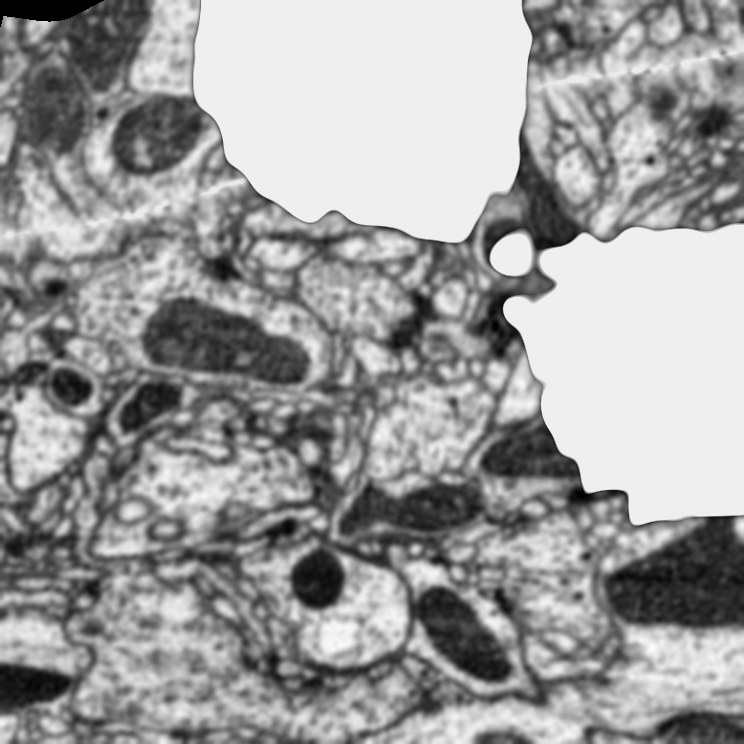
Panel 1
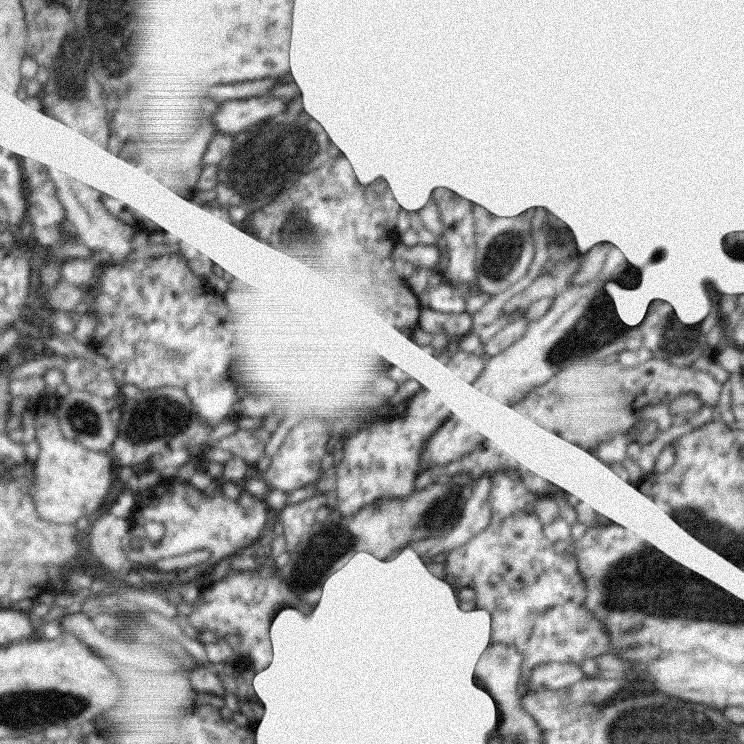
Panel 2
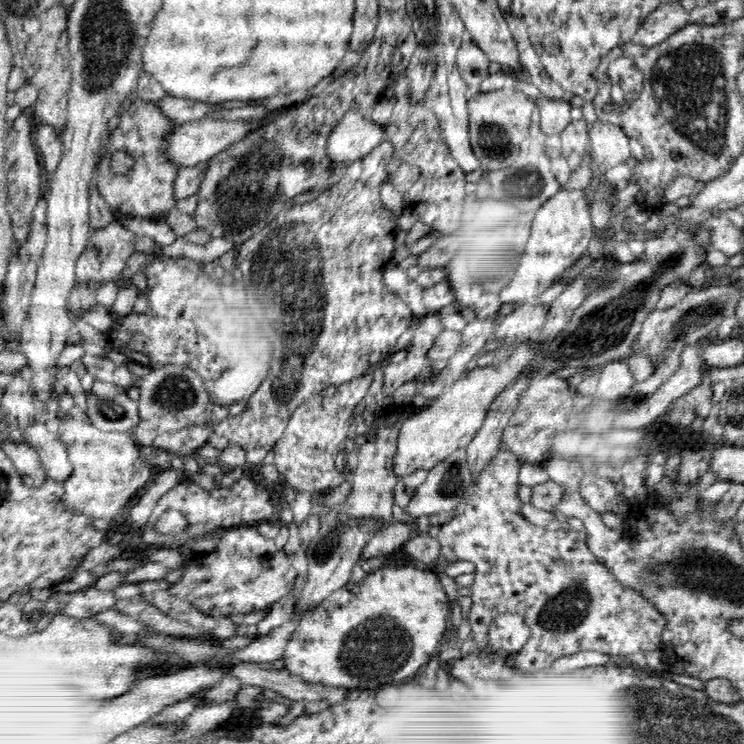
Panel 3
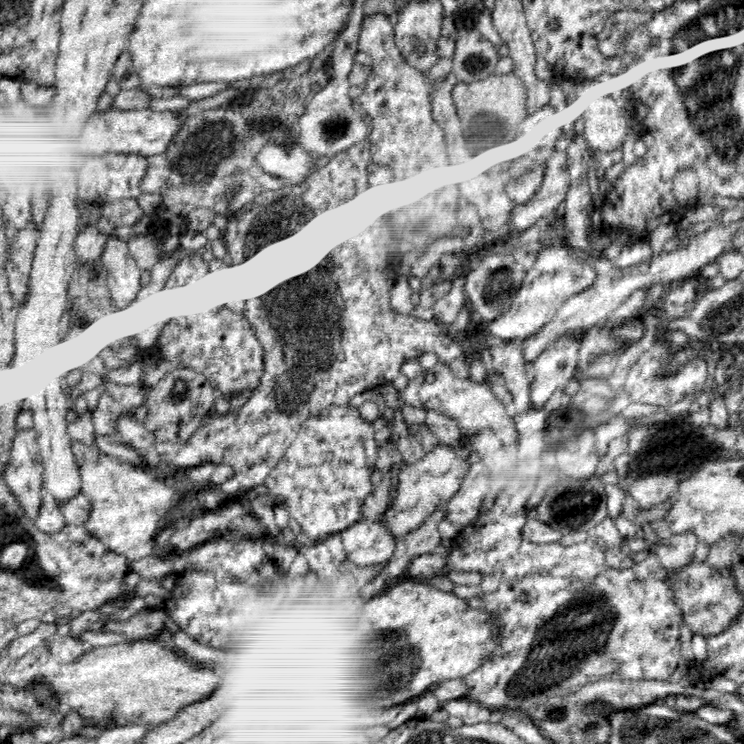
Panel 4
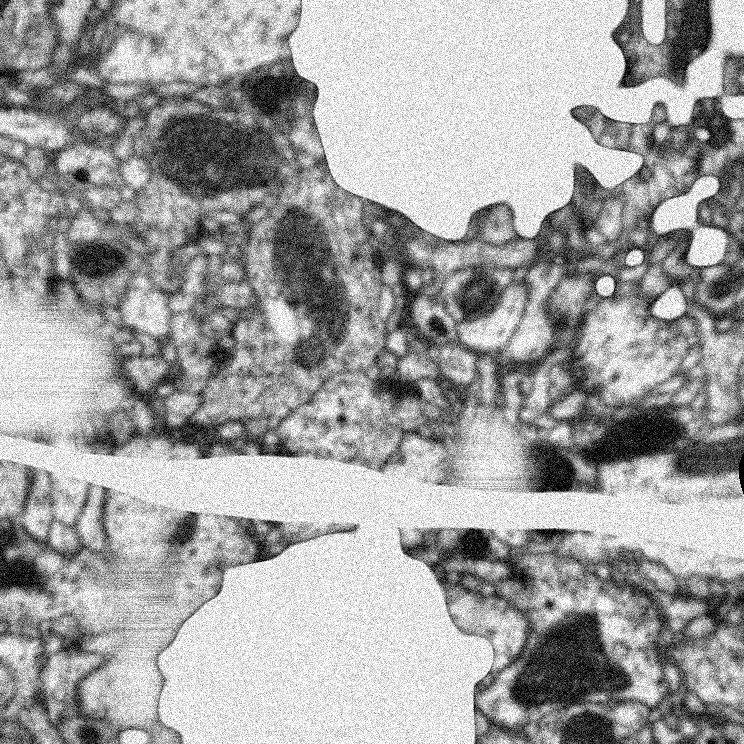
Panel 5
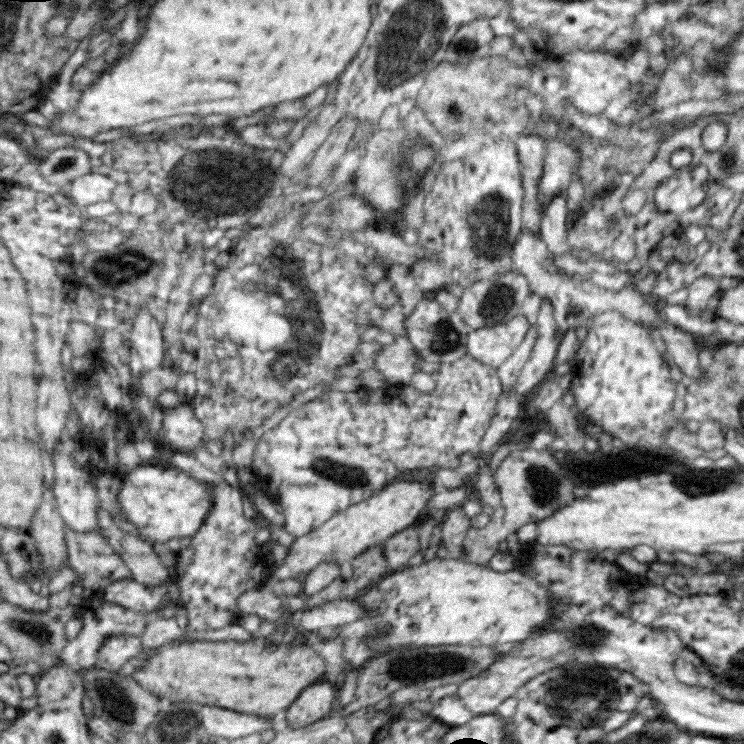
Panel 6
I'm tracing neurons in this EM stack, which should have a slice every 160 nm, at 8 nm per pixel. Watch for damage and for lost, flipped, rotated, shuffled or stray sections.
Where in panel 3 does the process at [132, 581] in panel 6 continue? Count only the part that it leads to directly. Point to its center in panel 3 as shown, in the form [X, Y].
[5, 541]

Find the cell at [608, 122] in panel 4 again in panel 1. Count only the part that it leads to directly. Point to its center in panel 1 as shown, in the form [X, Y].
[641, 136]

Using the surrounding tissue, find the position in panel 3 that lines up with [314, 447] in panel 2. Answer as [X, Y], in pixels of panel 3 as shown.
[320, 434]

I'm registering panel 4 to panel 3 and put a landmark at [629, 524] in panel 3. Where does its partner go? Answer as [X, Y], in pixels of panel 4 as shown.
[642, 536]

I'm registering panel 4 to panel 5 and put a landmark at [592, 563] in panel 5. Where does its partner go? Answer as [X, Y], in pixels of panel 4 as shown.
[607, 554]

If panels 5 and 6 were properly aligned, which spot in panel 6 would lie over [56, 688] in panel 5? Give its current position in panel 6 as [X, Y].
[90, 655]

